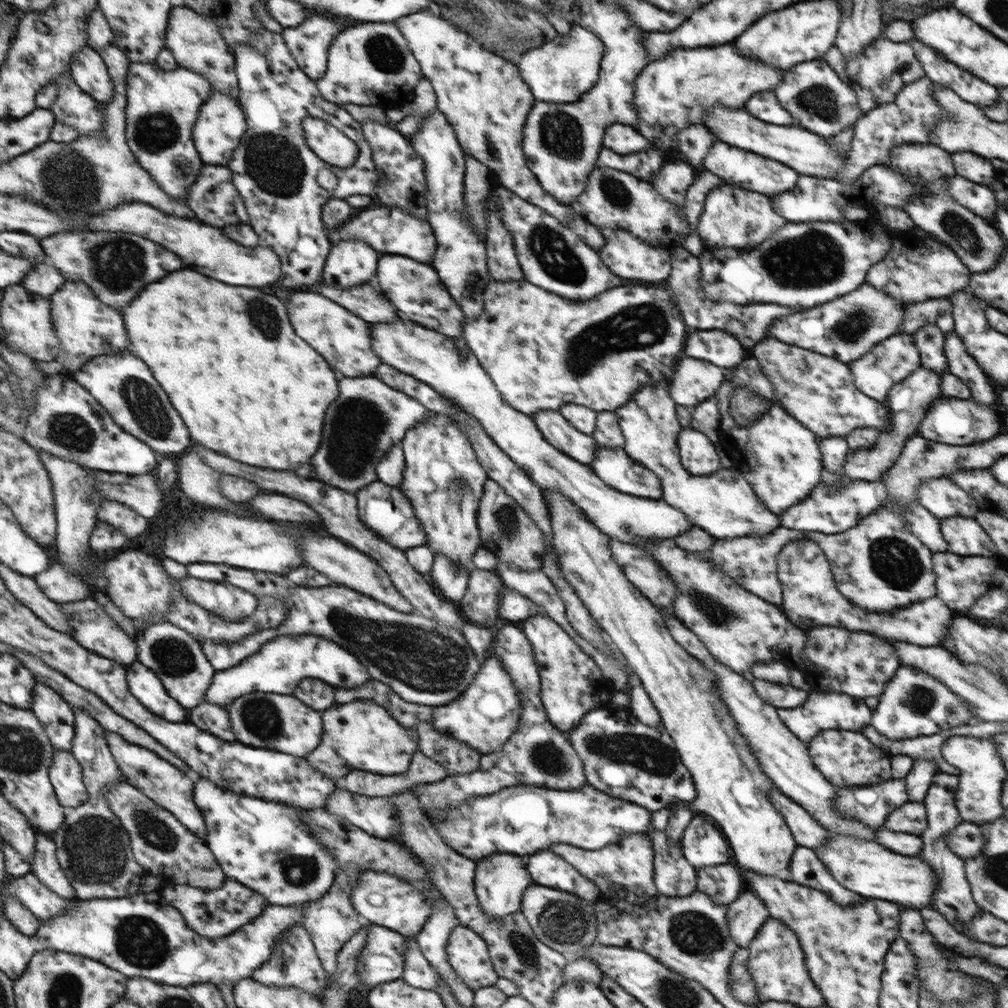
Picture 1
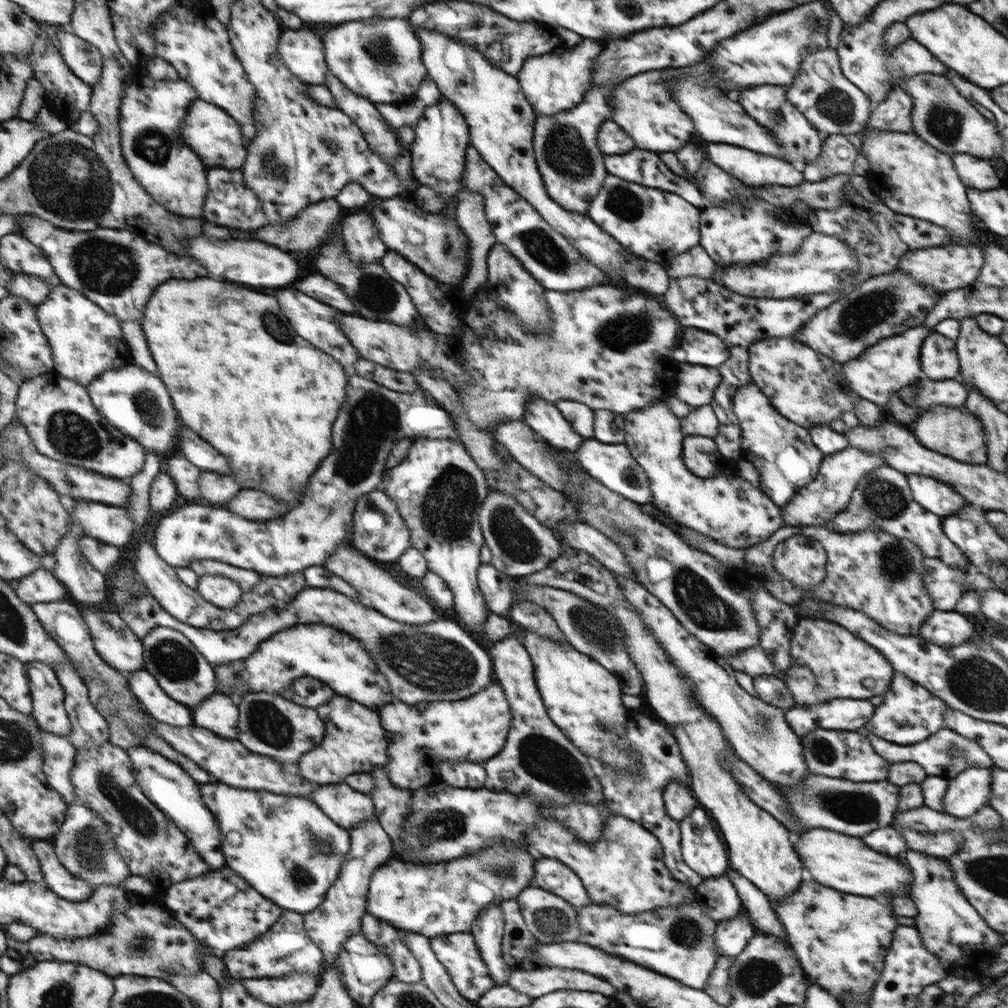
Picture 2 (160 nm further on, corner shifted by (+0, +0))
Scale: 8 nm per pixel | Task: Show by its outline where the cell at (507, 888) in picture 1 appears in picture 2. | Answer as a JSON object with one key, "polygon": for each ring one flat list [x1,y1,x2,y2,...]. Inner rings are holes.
{"polygon":[[497,903,489,909,480,911,470,930,479,954,482,955,483,962,489,968,490,979,494,982,494,986,506,984,510,972,501,950,504,923,501,919,500,904]]}

